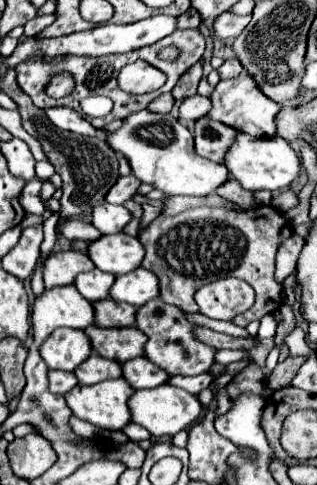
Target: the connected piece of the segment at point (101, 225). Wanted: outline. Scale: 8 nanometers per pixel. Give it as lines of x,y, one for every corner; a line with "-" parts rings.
102,203
102,205
94,207
94,211
92,211
92,225
98,231
102,231
104,235
122,233
130,219
132,219
130,211
126,207
122,207
122,205

